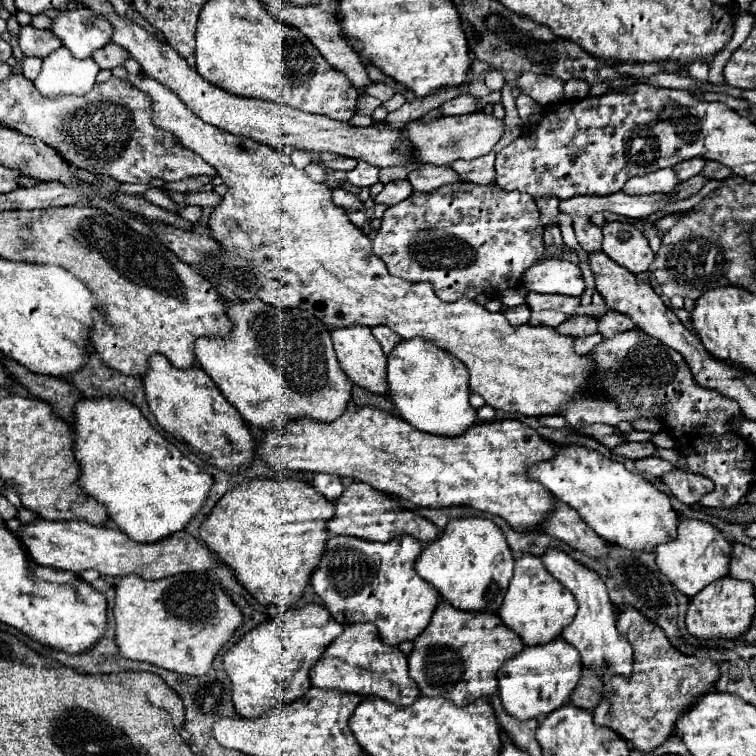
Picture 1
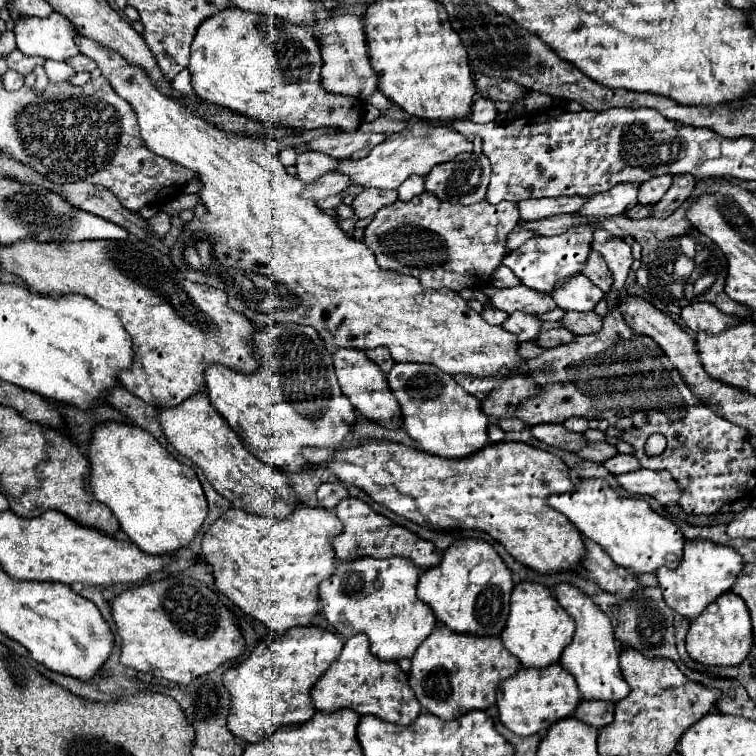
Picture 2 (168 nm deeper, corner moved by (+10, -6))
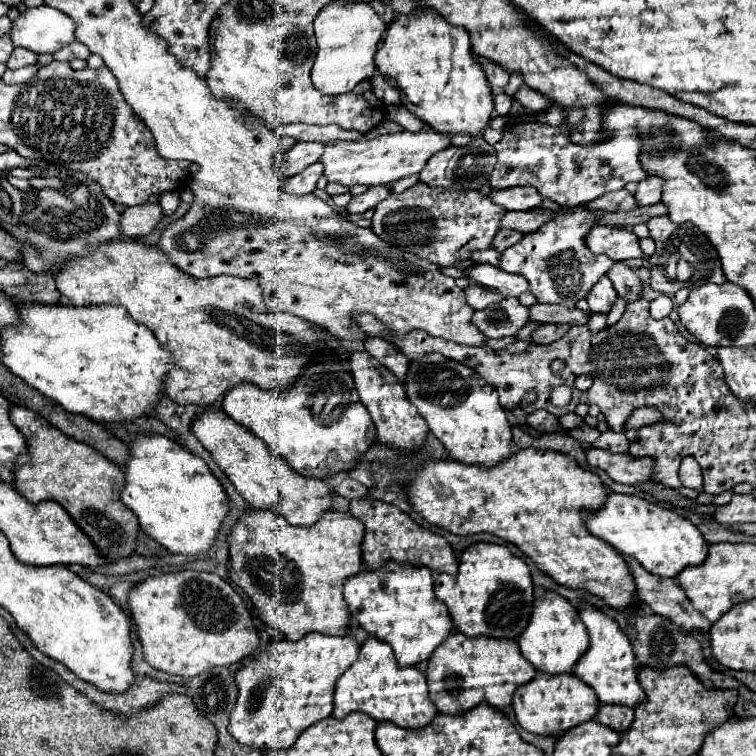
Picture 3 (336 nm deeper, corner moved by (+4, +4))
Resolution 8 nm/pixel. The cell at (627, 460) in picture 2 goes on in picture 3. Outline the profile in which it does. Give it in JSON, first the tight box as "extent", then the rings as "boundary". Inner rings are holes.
{"extent":[592,430,628,454],"boundary":[[[612,430],[604,432],[592,446],[614,452],[614,454],[628,454],[628,438],[624,434],[616,434]]]}

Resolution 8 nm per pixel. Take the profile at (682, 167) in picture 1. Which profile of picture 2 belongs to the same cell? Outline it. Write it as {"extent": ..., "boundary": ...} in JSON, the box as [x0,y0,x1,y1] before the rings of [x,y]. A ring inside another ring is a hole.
{"extent":[638,174,672,206],"boundary":[[[670,174],[650,178],[650,182],[644,182],[642,188],[638,188],[638,204],[642,204],[642,206],[658,204],[670,186],[672,186]]]}

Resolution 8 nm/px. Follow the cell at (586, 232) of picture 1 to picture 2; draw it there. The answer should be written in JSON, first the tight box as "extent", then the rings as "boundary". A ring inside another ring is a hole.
{"extent":[584,252,612,292],"boundary":[[[590,252],[590,262],[586,262],[586,270],[584,276],[588,276],[602,292],[608,292],[612,288],[612,272],[606,266],[606,262],[600,258],[598,252]]]}

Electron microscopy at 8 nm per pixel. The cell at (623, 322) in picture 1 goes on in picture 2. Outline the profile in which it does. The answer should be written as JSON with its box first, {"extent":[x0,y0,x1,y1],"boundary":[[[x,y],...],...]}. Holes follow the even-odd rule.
{"extent":[560,312,602,334],"boundary":[[[566,312],[560,318],[560,324],[572,334],[596,334],[602,326],[602,318],[594,312]]]}

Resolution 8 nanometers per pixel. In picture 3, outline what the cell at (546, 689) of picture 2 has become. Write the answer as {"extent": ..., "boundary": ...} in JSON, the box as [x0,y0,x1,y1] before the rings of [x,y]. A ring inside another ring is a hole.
{"extent":[512,672,600,736],"boundary":[[[538,672],[530,684],[522,684],[520,688],[516,688],[512,698],[512,708],[518,724],[532,734],[544,736],[562,736],[568,728],[588,722],[596,714],[598,704],[600,702],[592,688],[588,688],[588,684],[584,684],[572,672],[564,676],[548,676],[544,672]]]}

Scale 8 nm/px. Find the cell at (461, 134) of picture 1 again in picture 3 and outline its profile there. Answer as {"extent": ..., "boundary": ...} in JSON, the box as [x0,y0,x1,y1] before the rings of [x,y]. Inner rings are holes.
{"extent":[320,128,450,186],"boundary":[[[422,128],[420,132],[396,132],[396,134],[388,134],[388,136],[378,136],[374,140],[362,138],[358,142],[330,142],[326,144],[326,150],[320,158],[320,162],[324,164],[324,176],[328,178],[328,182],[334,184],[342,184],[342,186],[380,186],[380,184],[388,184],[388,182],[396,182],[400,178],[412,176],[412,174],[420,174],[426,166],[426,162],[430,160],[430,156],[434,156],[436,152],[442,152],[450,146],[450,136],[448,134],[440,134],[434,132],[432,128]]]}

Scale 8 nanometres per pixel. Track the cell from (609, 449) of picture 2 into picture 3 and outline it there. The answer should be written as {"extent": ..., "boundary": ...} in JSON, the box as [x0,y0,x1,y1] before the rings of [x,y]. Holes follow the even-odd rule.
{"extent":[568,424,600,444],"boundary":[[[582,424],[580,428],[574,428],[568,432],[572,438],[576,438],[582,444],[594,444],[594,440],[600,436],[600,432],[588,424]]]}

